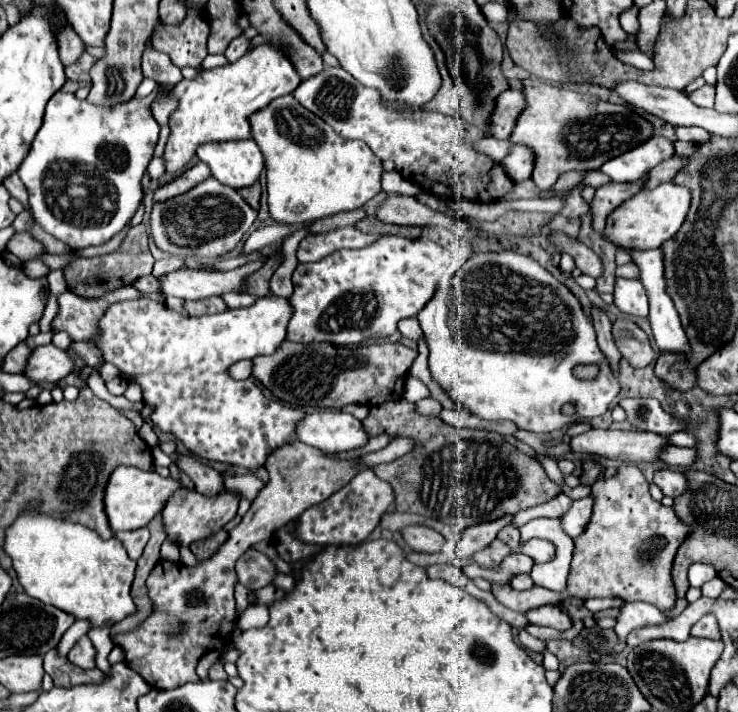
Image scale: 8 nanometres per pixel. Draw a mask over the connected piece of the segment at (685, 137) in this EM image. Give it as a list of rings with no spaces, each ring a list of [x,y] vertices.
[[[675,127],[675,135],[679,141],[691,141],[691,143],[703,143],[709,139],[709,133],[699,127]]]

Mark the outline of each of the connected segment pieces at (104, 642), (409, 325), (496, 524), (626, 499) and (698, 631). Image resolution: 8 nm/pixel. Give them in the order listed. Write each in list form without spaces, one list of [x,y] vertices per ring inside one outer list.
[[[106,625],[89,633],[89,635],[91,635],[91,641],[93,641],[95,649],[97,649],[97,667],[99,667],[103,673],[107,673],[107,671],[111,669],[111,663],[107,661],[107,655],[109,655],[109,651],[113,649],[113,641],[111,641],[111,637],[109,637],[111,627],[111,625]]]
[[[417,317],[403,319],[403,321],[399,323],[399,331],[401,331],[401,335],[403,335],[403,337],[407,337],[407,339],[415,339],[415,341],[419,341],[419,339],[423,339],[423,337],[425,337],[425,335],[423,335],[423,331],[421,331],[421,327],[419,327]]]
[[[503,515],[501,519],[495,519],[489,523],[479,523],[479,525],[463,529],[459,533],[459,545],[457,545],[459,561],[467,563],[473,557],[473,553],[487,547],[503,527],[511,525],[511,521],[513,521],[513,515]]]
[[[623,463],[613,479],[603,479],[593,485],[595,507],[587,529],[575,537],[573,561],[565,593],[553,593],[545,587],[515,591],[511,585],[493,585],[497,601],[513,611],[525,613],[547,603],[561,603],[567,595],[579,599],[589,597],[619,597],[623,601],[645,601],[667,611],[675,605],[677,591],[673,587],[671,567],[677,547],[689,533],[687,525],[671,507],[655,501],[649,495],[649,483],[635,465]]]
[[[703,615],[703,617],[691,627],[691,635],[693,635],[693,637],[721,639],[719,627],[717,627],[717,619],[713,619],[713,615]]]

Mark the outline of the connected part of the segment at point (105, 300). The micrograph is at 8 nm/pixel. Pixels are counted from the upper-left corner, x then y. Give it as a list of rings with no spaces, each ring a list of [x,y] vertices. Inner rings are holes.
[[[133,285],[119,287],[99,299],[81,299],[71,291],[59,295],[59,311],[51,323],[51,331],[67,331],[73,341],[91,341],[97,333],[97,321],[115,301],[141,299],[143,293]]]

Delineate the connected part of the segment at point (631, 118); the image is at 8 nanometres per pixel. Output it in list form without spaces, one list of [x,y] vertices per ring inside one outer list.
[[[523,79],[523,93],[527,105],[515,119],[509,141],[533,149],[533,181],[539,189],[549,189],[565,171],[597,169],[653,135],[651,123],[627,105],[611,105],[593,95],[555,87],[541,79]]]

